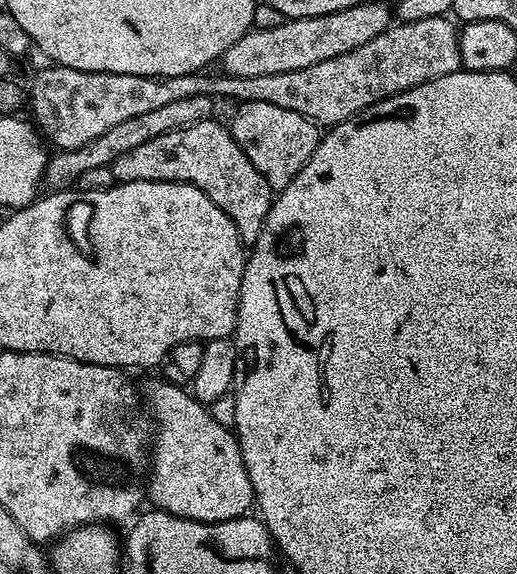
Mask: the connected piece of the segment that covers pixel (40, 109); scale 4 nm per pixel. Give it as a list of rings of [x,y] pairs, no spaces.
[[[443,16],[440,18],[428,18],[426,20],[416,20],[415,22],[399,21],[397,24],[391,24],[384,32],[380,32],[380,36],[376,36],[376,40],[368,40],[368,44],[364,44],[360,48],[352,48],[352,52],[344,52],[344,56],[332,56],[332,60],[320,60],[320,64],[312,64],[312,68],[296,68],[296,72],[276,72],[276,76],[248,76],[248,77],[232,77],[230,75],[216,74],[216,76],[208,76],[209,74],[185,74],[184,76],[176,76],[165,79],[154,79],[142,76],[132,76],[131,73],[90,73],[84,72],[80,69],[70,69],[67,66],[49,65],[48,68],[40,71],[34,78],[32,86],[28,88],[28,102],[32,104],[33,119],[43,134],[43,137],[55,149],[61,150],[75,150],[76,148],[84,147],[92,140],[98,139],[107,131],[120,124],[121,121],[130,120],[135,116],[140,116],[141,113],[152,112],[153,109],[160,108],[161,105],[170,104],[174,100],[182,100],[191,98],[194,95],[208,95],[213,98],[220,98],[220,96],[230,96],[236,99],[236,102],[267,102],[268,104],[276,104],[280,108],[288,108],[292,112],[300,112],[300,116],[310,118],[313,122],[318,123],[319,127],[329,128],[338,125],[339,122],[348,120],[352,116],[356,116],[364,108],[368,108],[372,104],[376,104],[380,100],[390,98],[393,94],[399,94],[405,90],[416,88],[420,84],[424,84],[428,80],[436,80],[440,76],[448,76],[454,74],[458,70],[463,69],[462,56],[460,54],[460,40],[458,35],[460,33],[459,27],[455,25],[449,17]]]

